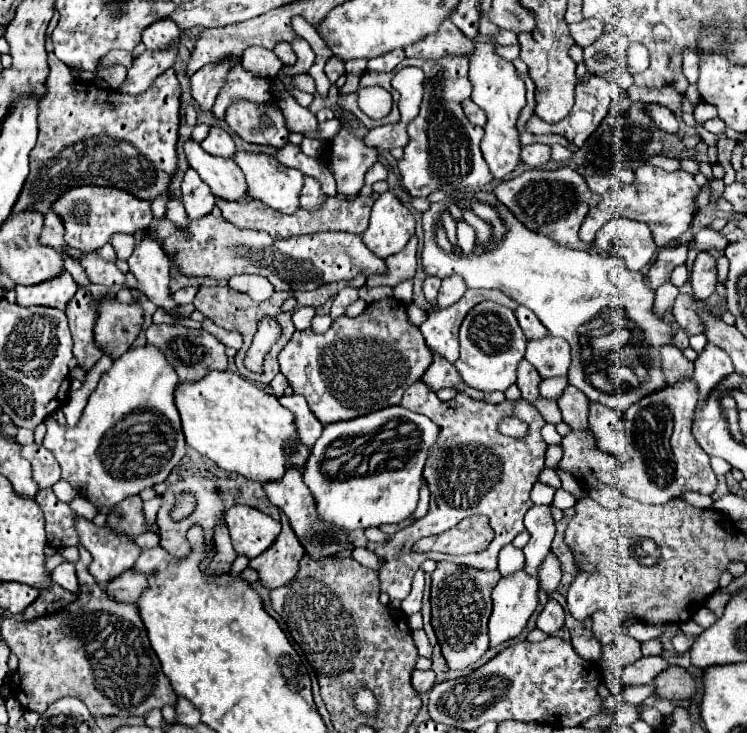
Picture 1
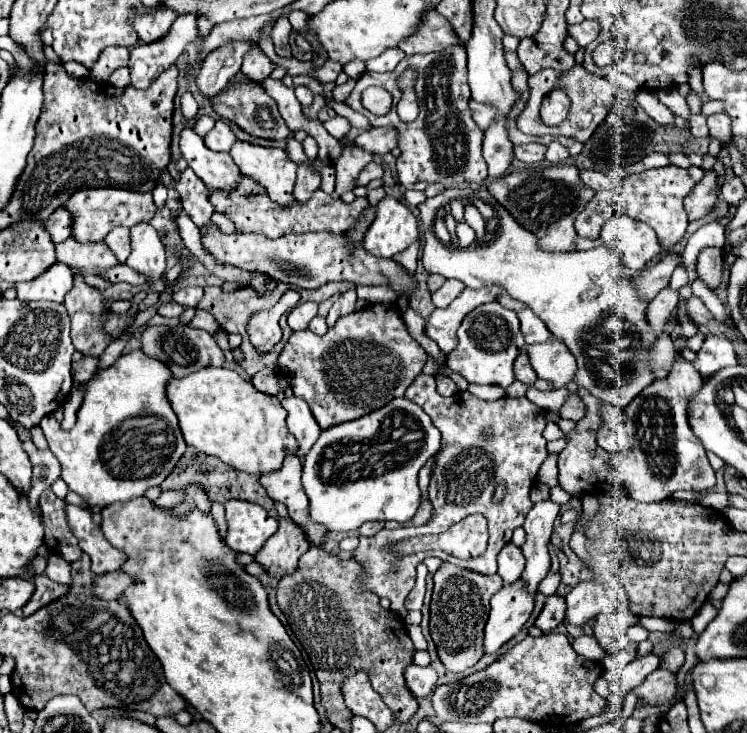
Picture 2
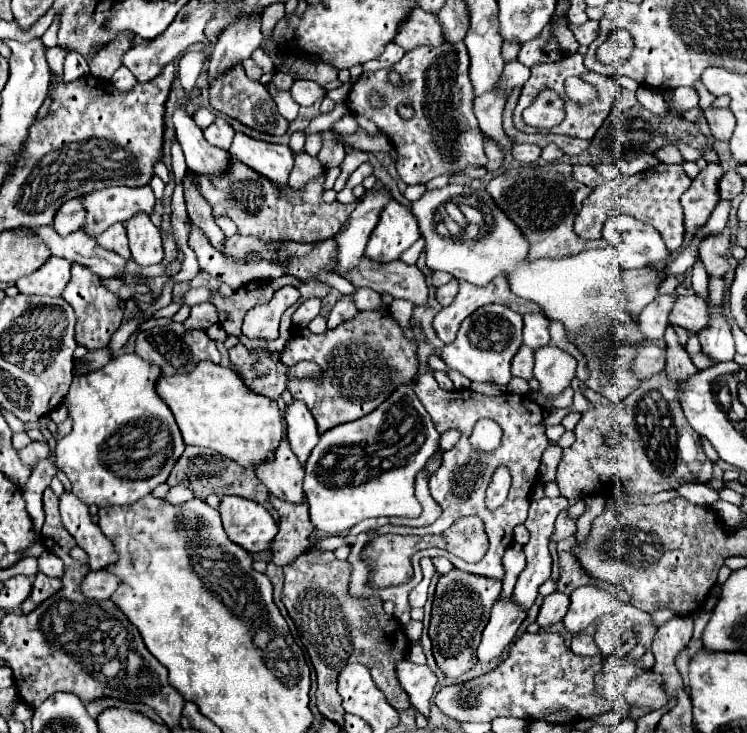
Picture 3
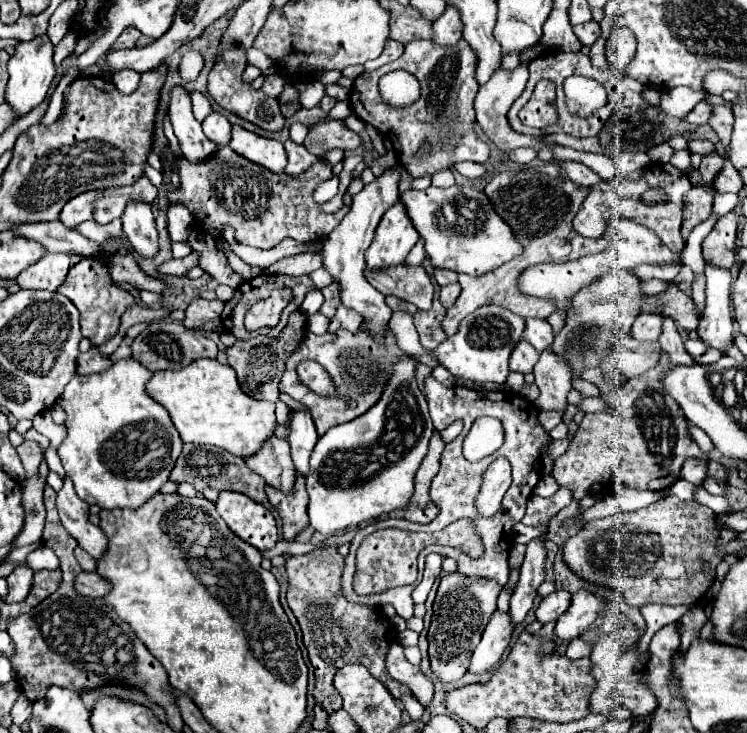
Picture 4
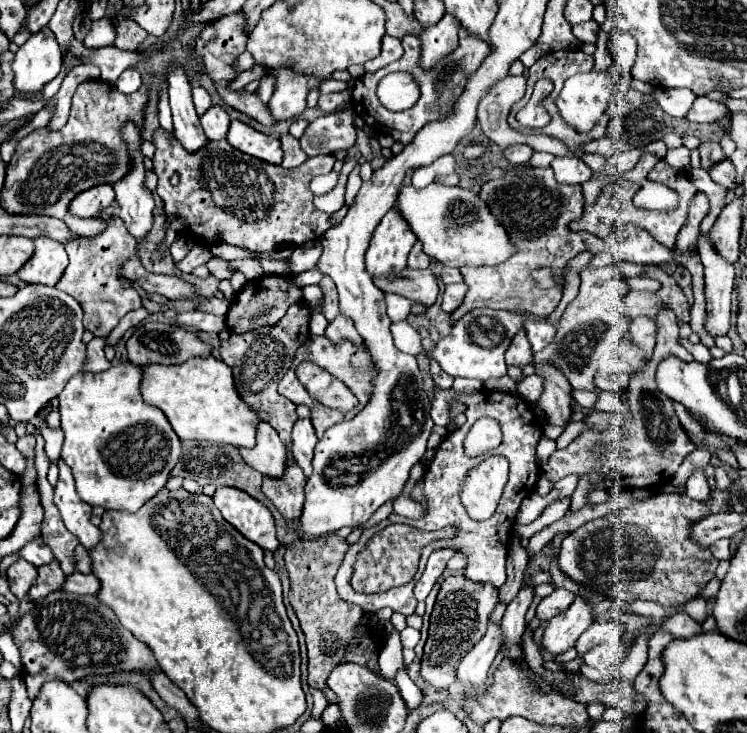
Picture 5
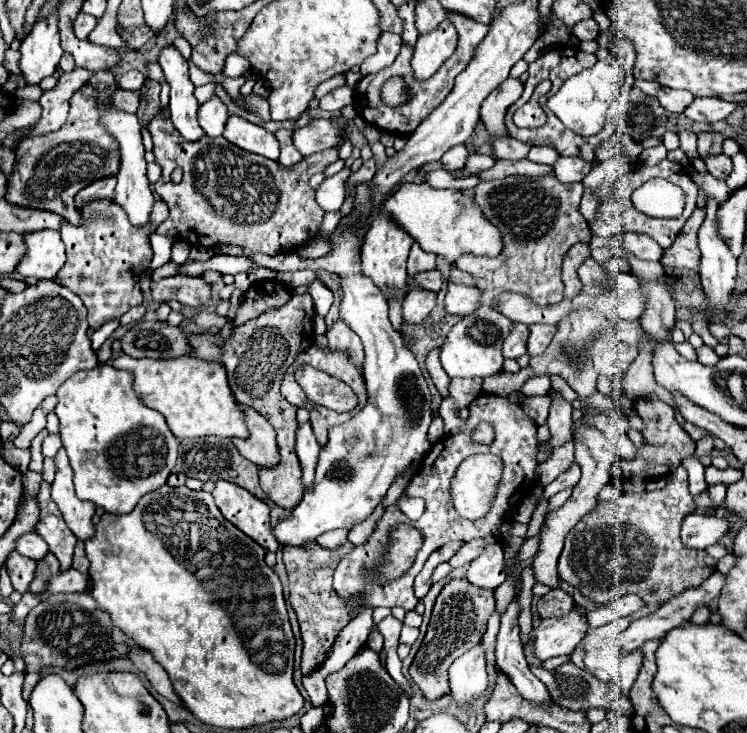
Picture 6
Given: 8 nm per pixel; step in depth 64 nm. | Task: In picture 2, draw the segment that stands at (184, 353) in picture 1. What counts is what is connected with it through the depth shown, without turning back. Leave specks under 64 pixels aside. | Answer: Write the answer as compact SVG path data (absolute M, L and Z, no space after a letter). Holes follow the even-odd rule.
M148 326L142 334L142 350L148 356L154 356L158 360L162 360L176 378L184 378L200 368L206 366L222 366L224 364L224 352L220 350L220 346L216 344L214 336L198 330L198 328L190 328L190 326Z

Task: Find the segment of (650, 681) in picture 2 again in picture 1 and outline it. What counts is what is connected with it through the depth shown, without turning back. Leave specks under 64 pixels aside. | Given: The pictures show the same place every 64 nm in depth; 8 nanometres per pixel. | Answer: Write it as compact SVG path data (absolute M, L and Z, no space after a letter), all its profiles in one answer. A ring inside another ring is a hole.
M670 666L668 670L660 672L656 678L658 698L666 700L692 700L696 694L696 678L678 666Z

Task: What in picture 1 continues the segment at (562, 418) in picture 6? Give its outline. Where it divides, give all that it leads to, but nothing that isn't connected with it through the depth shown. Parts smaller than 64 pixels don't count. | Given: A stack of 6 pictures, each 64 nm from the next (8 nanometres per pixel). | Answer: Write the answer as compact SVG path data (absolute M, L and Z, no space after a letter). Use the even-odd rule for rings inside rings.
M544 336L540 340L528 340L524 356L542 378L566 376L570 368L570 346L564 338Z

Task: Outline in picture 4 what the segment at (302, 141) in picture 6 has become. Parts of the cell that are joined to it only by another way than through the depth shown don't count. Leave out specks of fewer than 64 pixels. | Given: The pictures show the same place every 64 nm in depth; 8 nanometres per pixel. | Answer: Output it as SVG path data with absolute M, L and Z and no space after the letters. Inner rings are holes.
M328 120L310 128L304 148L314 156L324 156L324 152L340 148L340 150L358 150L362 148L364 138L352 130L348 130L342 120Z

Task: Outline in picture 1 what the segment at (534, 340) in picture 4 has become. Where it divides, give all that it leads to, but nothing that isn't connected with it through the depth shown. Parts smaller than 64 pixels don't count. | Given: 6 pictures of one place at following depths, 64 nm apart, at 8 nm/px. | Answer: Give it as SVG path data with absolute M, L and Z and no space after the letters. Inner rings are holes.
M518 306L514 312L516 312L520 328L528 340L538 340L538 338L544 338L548 334L548 330L540 324L540 320L536 318L536 314L530 308Z

